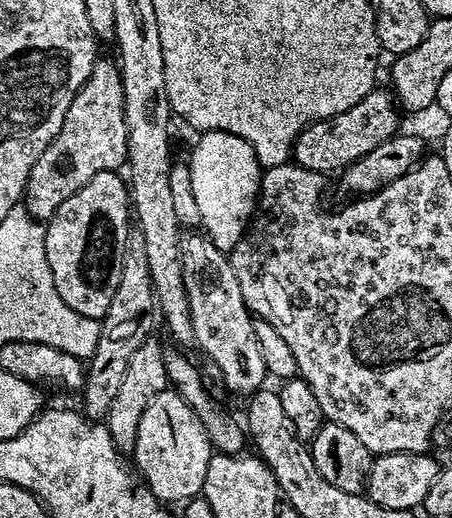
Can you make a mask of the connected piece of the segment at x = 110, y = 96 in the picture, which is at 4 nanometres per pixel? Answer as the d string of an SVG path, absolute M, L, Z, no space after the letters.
M103 57L96 58L93 73L89 73L89 81L81 85L77 97L73 97L73 105L69 105L69 113L65 113L65 121L61 121L61 133L49 141L45 153L37 157L37 165L29 173L27 190L23 192L22 206L38 221L46 221L61 209L64 201L69 201L77 189L89 185L97 173L119 171L127 161L127 126L125 125L125 93L121 89L121 77L118 66Z

